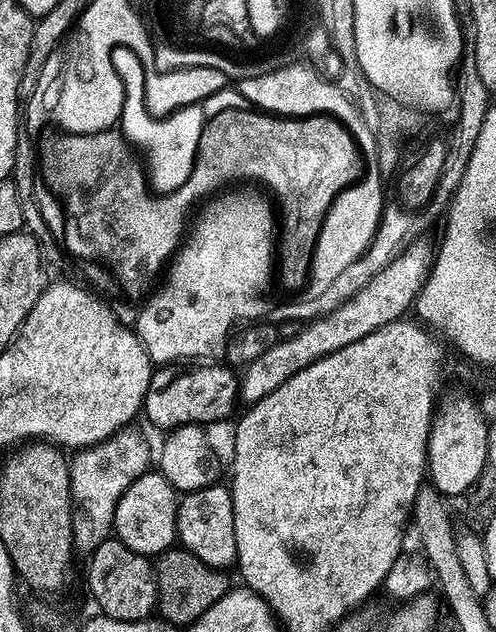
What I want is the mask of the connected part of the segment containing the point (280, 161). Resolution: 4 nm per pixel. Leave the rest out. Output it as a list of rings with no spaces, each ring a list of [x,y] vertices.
[[[227,111],[227,115],[219,115],[219,119],[208,118],[206,122],[207,135],[203,135],[203,145],[198,151],[199,165],[191,183],[166,193],[156,193],[153,190],[144,160],[142,163],[135,156],[136,148],[119,129],[81,134],[78,138],[50,134],[43,146],[37,150],[37,171],[63,208],[61,243],[67,246],[69,254],[76,255],[79,259],[104,263],[115,274],[115,279],[123,286],[125,294],[146,296],[156,286],[154,283],[159,270],[161,275],[184,242],[185,232],[189,227],[187,218],[190,217],[195,203],[202,199],[210,200],[219,193],[214,191],[219,191],[230,183],[256,179],[275,194],[274,202],[281,216],[281,238],[277,243],[277,279],[283,282],[287,291],[306,288],[311,277],[311,262],[317,237],[333,201],[346,187],[358,183],[365,174],[365,156],[351,136],[350,129],[334,115],[322,113],[306,115],[303,118],[263,119],[263,115],[243,115],[243,111]]]

